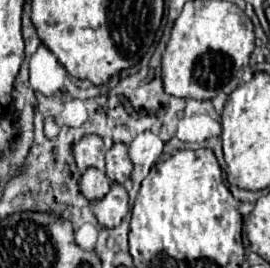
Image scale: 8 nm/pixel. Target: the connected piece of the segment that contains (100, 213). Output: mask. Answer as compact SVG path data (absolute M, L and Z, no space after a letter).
M113 184L109 194L91 204L93 212L103 228L115 228L121 224L125 214L129 212L129 196L123 184Z

